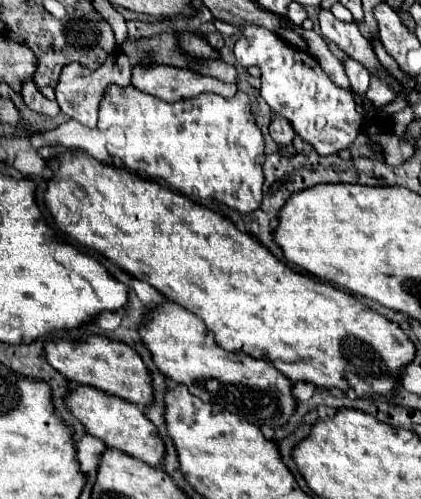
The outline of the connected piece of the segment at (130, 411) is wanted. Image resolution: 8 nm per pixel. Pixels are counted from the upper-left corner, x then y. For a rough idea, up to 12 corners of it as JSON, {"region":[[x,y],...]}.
{"region":[[79,385],[67,409],[107,447],[159,467],[165,447],[141,407]]}

